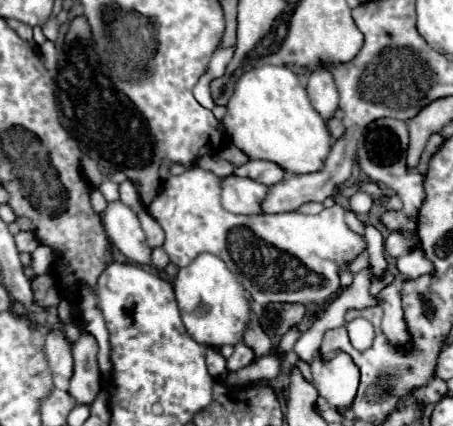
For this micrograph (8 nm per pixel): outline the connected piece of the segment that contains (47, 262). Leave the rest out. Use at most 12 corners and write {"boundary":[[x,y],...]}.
{"boundary":[[38,245],[32,253],[32,269],[46,275],[54,267],[54,251]]}

